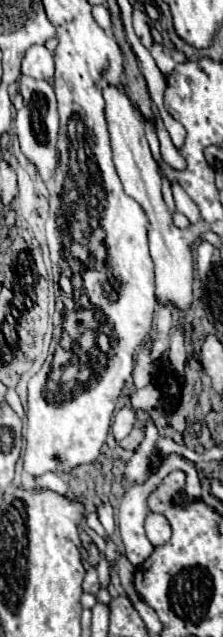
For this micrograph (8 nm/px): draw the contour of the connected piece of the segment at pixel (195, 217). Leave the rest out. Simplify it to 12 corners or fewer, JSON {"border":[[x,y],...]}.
{"border":[[173,183],[177,211],[191,223],[201,219],[197,205]]}

